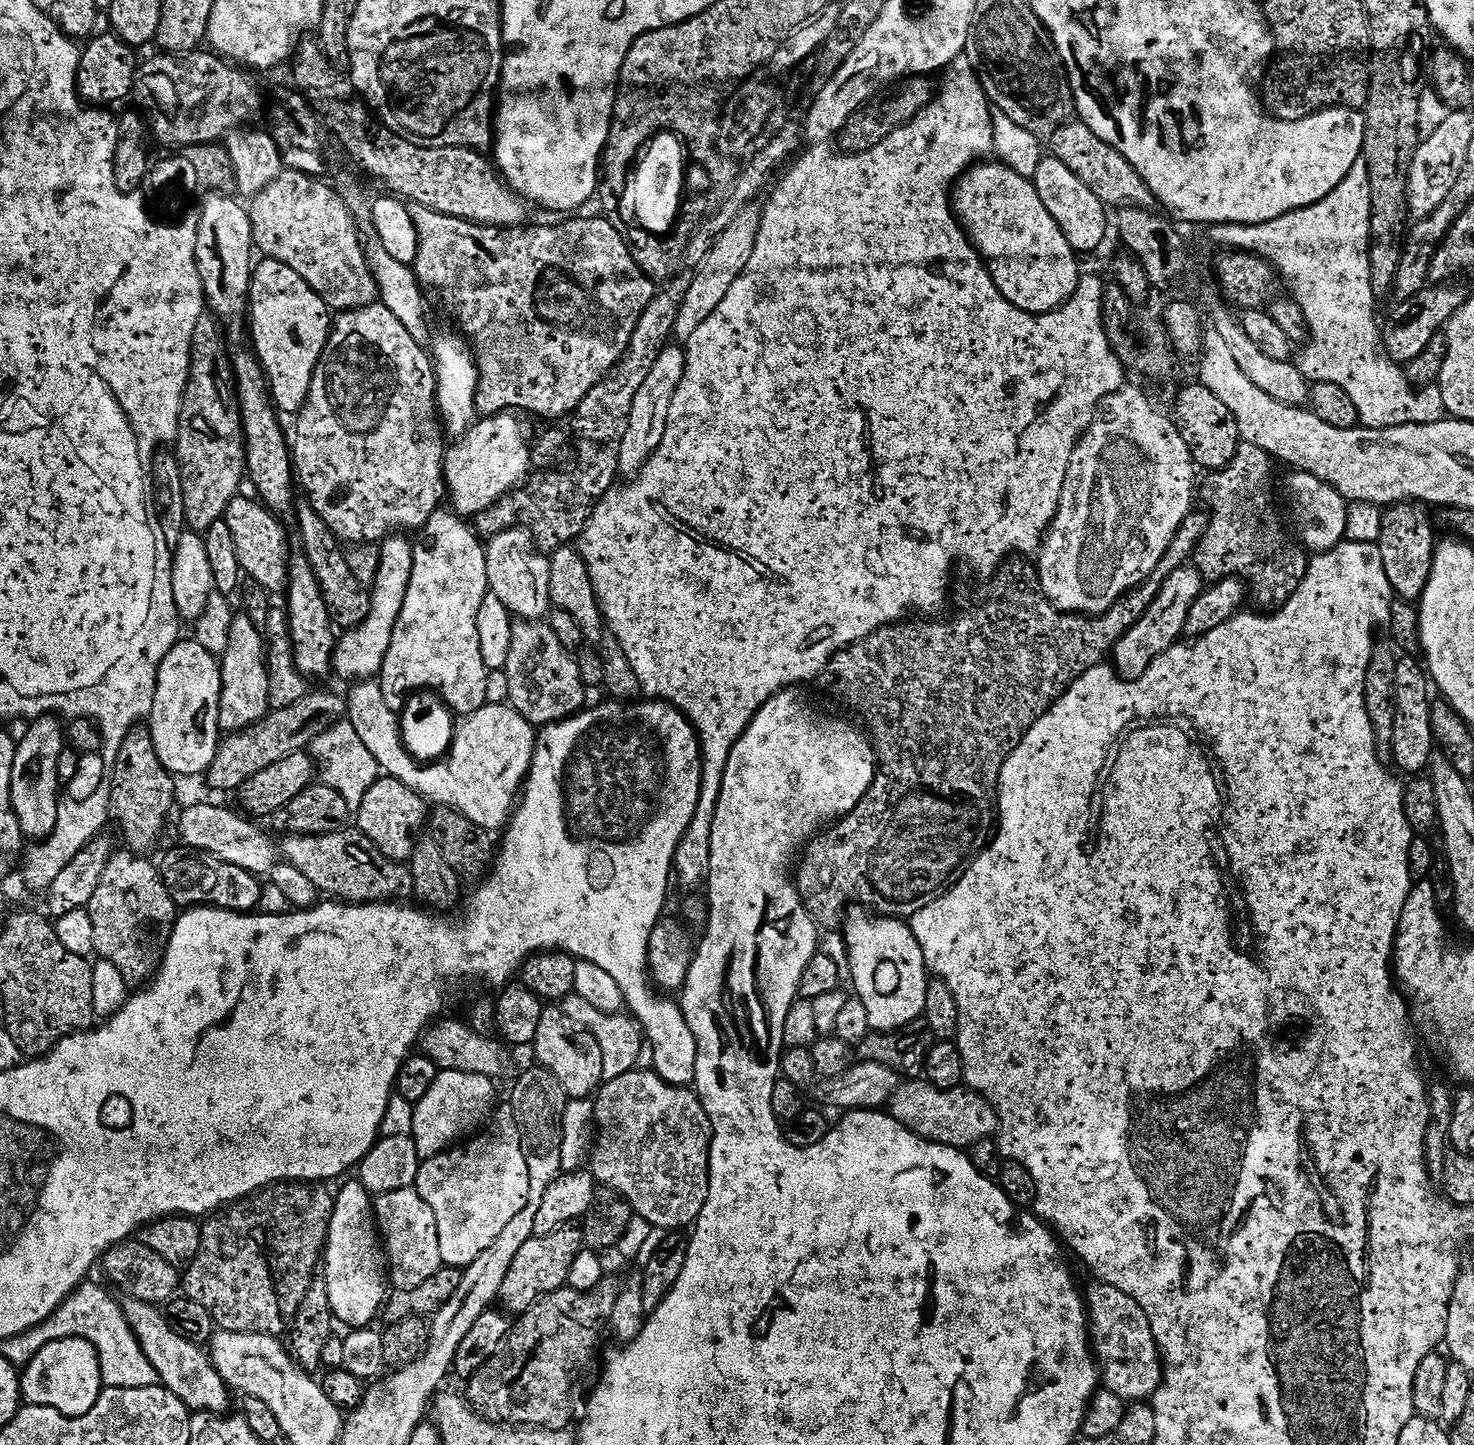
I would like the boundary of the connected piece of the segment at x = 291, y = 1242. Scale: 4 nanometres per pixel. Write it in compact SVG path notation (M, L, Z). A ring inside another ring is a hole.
M276 1182L271 1188L256 1190L241 1198L236 1205L233 1205L232 1210L221 1210L207 1217L201 1227L201 1248L182 1276L182 1284L187 1295L191 1299L198 1300L210 1312L217 1329L225 1332L265 1332L268 1336L283 1337L289 1331L290 1322L296 1319L298 1306L302 1306L302 1298L306 1298L306 1290L310 1290L310 1286L317 1279L318 1269L322 1264L324 1249L328 1242L328 1227L332 1221L332 1216L326 1214L326 1206L328 1206L326 1200L324 1202L310 1202L308 1198L304 1198L304 1194L300 1194L292 1202L290 1182L286 1182L286 1190L284 1190L284 1182Z

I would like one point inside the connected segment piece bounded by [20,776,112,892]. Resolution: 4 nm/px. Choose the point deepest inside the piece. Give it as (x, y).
(79, 821)

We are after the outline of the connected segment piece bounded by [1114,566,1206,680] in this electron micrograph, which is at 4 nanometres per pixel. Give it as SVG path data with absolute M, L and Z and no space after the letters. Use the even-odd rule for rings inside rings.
M1185 566L1174 570L1170 578L1162 586L1162 590L1150 602L1146 614L1130 626L1130 630L1118 641L1114 649L1114 667L1121 677L1126 680L1136 680L1166 650L1170 650L1184 636L1184 627L1186 626L1186 616L1190 614L1190 606L1194 606L1194 598L1198 598L1204 591L1206 581L1200 575L1195 566Z

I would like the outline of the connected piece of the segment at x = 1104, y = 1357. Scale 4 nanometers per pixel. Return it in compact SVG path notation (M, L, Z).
M1093 1283L1093 1288L1086 1292L1086 1307L1090 1313L1090 1336L1094 1341L1094 1352L1098 1357L1098 1367L1102 1373L1102 1384L1125 1402L1148 1402L1164 1382L1166 1365L1156 1345L1154 1330L1150 1326L1150 1318L1146 1318L1146 1310L1138 1306L1130 1294L1118 1290L1112 1284Z

